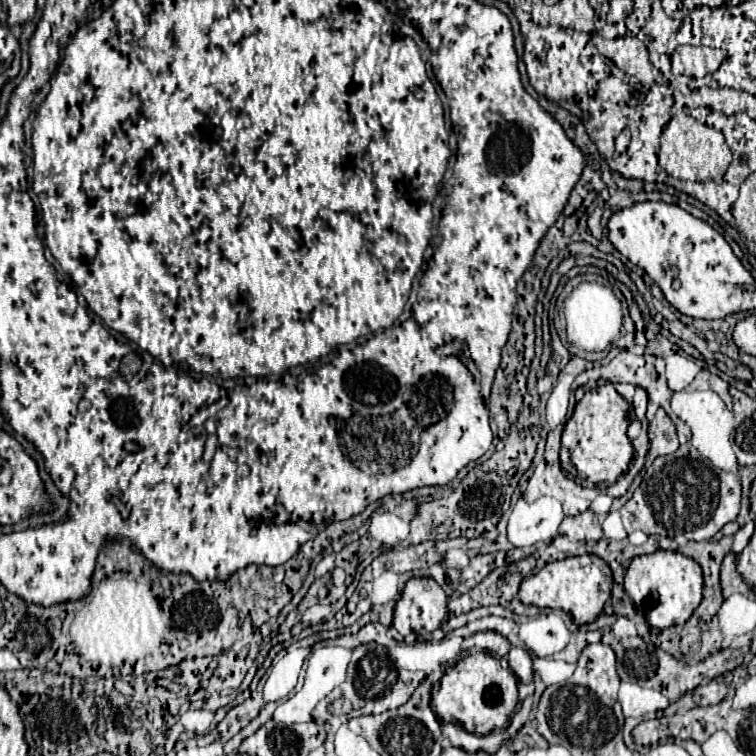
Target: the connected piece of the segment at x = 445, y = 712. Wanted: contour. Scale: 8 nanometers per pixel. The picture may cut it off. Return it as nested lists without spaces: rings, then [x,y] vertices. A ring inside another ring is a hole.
[[[486,652],[468,654],[454,668],[450,668],[440,682],[432,686],[432,710],[442,724],[448,720],[462,724],[468,732],[486,736],[494,730],[502,730],[518,704],[518,678],[512,670],[504,668],[498,658]]]

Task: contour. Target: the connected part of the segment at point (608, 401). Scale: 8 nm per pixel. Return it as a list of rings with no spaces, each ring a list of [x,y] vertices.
[[[602,384],[588,390],[564,426],[560,450],[562,468],[594,486],[600,482],[614,482],[620,474],[624,474],[634,454],[634,448],[626,436],[628,410],[630,404],[614,390],[612,384]]]

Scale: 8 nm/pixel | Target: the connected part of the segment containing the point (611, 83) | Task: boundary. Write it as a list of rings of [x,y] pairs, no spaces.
[[[609,75],[600,81],[596,97],[614,103],[627,102],[632,98],[632,87],[622,79]]]

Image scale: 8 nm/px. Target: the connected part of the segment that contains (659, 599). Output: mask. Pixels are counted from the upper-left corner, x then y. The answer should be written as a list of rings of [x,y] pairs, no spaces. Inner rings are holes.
[[[658,550],[646,556],[636,556],[630,562],[624,574],[624,590],[652,628],[666,630],[676,624],[686,624],[694,610],[700,606],[704,574],[700,564],[692,558],[672,550]]]

